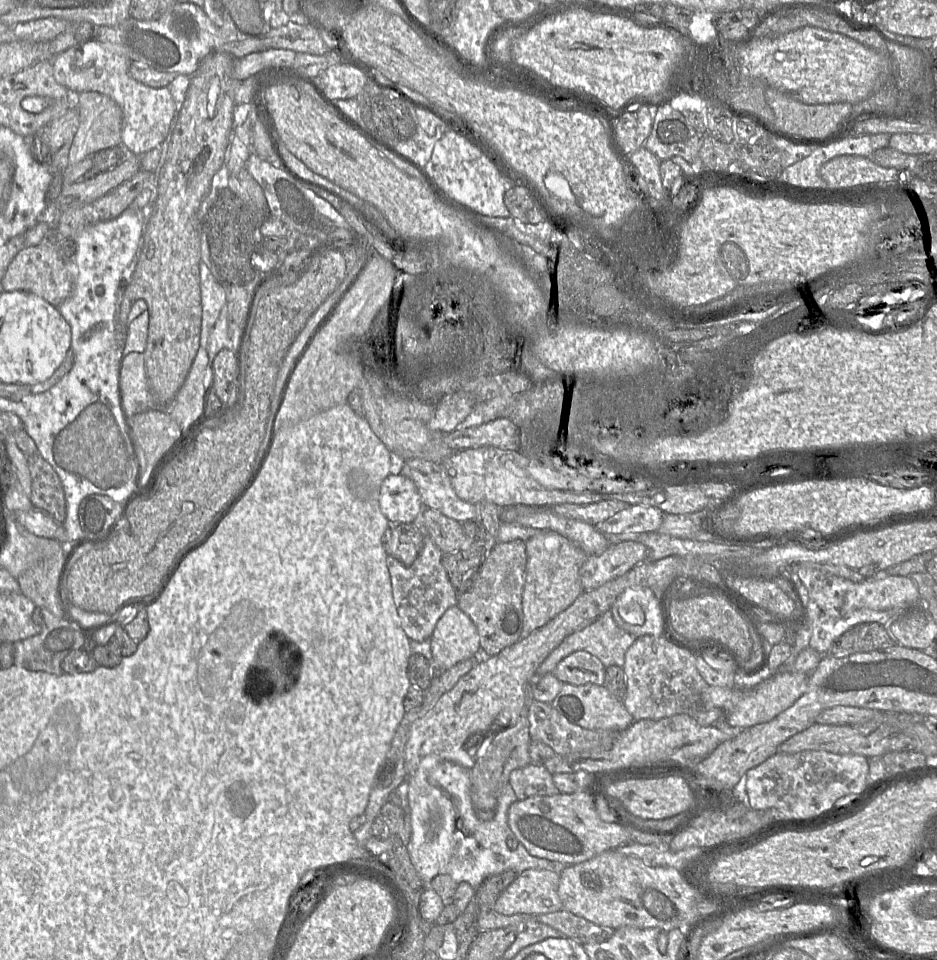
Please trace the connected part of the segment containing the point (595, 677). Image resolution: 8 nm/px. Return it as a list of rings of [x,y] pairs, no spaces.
[[[576,651],[557,665],[554,675],[562,682],[573,685],[604,685],[605,667],[594,655]]]

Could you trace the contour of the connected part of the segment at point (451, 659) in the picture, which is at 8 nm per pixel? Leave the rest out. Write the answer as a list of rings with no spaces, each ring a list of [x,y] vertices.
[[[458,605],[442,615],[429,642],[434,664],[441,670],[483,654],[475,624]]]

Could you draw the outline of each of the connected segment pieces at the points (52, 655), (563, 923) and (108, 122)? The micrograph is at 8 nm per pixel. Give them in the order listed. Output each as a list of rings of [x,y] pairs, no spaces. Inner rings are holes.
[[[35,607],[33,620],[37,634],[13,643],[14,665],[30,671],[42,671],[59,676],[63,674],[62,660],[72,651],[86,649],[88,641],[86,630],[69,617],[58,617],[49,610]]]
[[[565,908],[540,915],[538,919],[540,922],[559,931],[564,937],[580,944],[585,942],[602,942],[609,939],[613,933],[613,930],[596,925]]]
[[[87,91],[80,95],[77,109],[79,111],[79,125],[70,147],[67,167],[76,165],[88,156],[95,156],[103,149],[121,146],[122,111],[113,99],[96,91]]]

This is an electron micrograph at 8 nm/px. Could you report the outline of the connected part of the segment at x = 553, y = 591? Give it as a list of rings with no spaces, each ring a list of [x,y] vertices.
[[[542,531],[525,541],[527,567],[523,591],[523,637],[543,627],[567,609],[582,593],[580,568],[587,554],[565,537]]]

